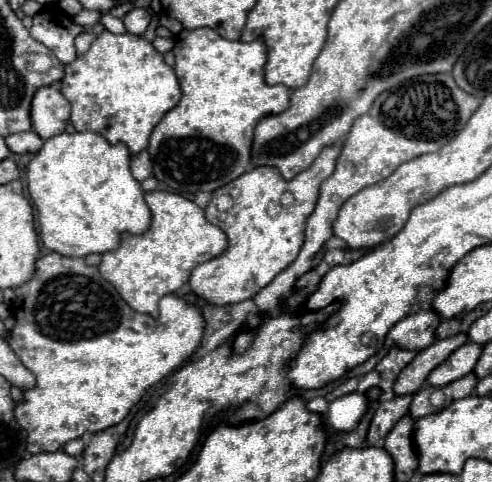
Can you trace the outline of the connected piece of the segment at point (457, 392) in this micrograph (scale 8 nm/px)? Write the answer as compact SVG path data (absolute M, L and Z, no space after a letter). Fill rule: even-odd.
M466 374L464 378L444 386L442 392L446 394L448 400L458 400L458 398L466 398L466 396L474 394L474 386L476 386L476 376L474 374Z

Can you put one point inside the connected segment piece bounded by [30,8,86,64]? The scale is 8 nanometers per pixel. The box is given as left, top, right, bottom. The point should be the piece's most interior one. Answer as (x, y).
(52, 27)

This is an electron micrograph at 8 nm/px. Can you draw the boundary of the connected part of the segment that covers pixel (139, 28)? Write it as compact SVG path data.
M134 8L132 12L128 12L124 18L124 26L130 34L144 34L144 30L150 24L150 14L144 8Z

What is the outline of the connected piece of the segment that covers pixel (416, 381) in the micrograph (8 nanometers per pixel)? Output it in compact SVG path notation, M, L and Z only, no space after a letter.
M456 334L452 338L438 340L432 346L420 350L416 354L416 358L398 374L398 378L394 382L394 394L404 396L404 394L416 394L418 390L422 390L428 374L440 362L444 362L456 348L460 348L466 340L468 340L466 334Z

